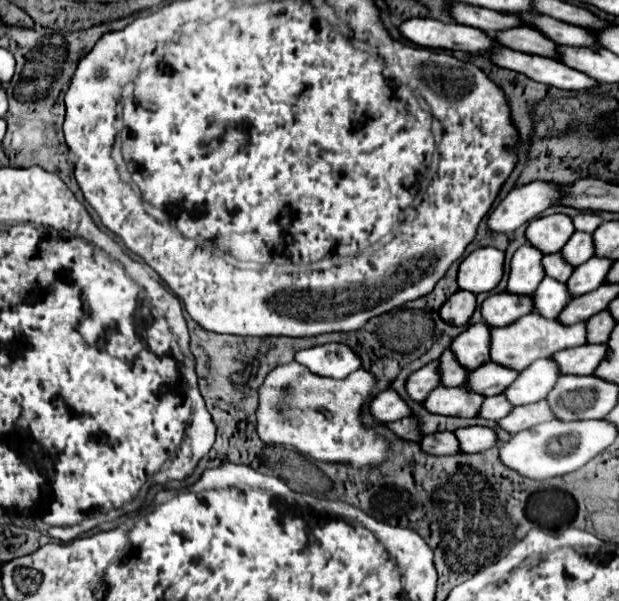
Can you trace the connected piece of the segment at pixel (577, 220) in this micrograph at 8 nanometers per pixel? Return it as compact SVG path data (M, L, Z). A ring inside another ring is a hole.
M579 212L575 218L573 218L573 224L575 224L575 230L583 230L583 232L595 232L601 224L601 216L597 212Z

